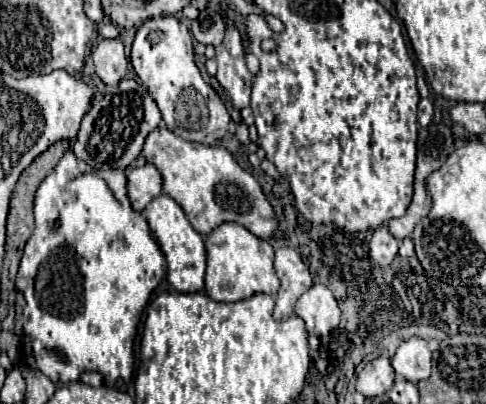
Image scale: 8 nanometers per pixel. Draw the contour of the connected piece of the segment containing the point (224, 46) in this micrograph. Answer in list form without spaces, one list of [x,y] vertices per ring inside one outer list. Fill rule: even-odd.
[[[234,26],[226,28],[226,38],[220,46],[216,46],[216,62],[218,72],[216,80],[232,98],[232,104],[242,110],[250,104],[250,88],[252,88],[252,74],[244,62],[244,48],[240,42],[240,32]]]

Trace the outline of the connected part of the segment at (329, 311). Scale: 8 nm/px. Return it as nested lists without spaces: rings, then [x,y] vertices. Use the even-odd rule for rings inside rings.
[[[314,284],[298,298],[296,314],[304,320],[308,334],[318,340],[336,330],[340,324],[338,302],[324,284]]]

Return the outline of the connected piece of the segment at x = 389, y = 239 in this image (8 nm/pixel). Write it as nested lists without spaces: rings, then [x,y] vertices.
[[[380,226],[370,240],[370,256],[376,264],[388,266],[398,256],[398,240],[388,232],[386,226]]]

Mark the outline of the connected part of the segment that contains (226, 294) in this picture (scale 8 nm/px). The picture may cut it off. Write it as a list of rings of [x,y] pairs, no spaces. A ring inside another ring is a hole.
[[[226,222],[210,232],[205,239],[208,266],[206,266],[204,291],[216,302],[238,302],[252,294],[264,292],[274,296],[280,280],[274,270],[274,250],[270,242],[250,234],[244,226]]]

